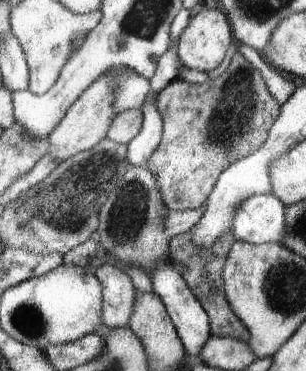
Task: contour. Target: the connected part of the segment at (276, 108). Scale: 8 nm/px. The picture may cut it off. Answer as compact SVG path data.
M236 52L228 70L217 79L208 78L201 85L175 79L160 94L158 106L164 116L165 131L160 148L150 158L150 169L160 174L162 194L171 210L176 211L200 210L209 200L222 173L265 145L283 109L264 74L242 52Z

